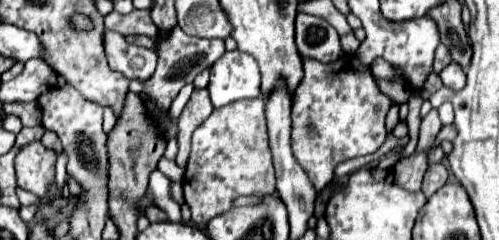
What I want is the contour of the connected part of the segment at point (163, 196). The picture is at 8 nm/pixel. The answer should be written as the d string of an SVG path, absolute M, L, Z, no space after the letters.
M158 169L150 173L150 183L152 183L152 197L154 197L154 203L158 203L160 209L164 209L168 213L168 219L170 221L176 221L176 223L182 223L182 217L180 217L180 205L172 199L170 195L170 179L160 173Z

